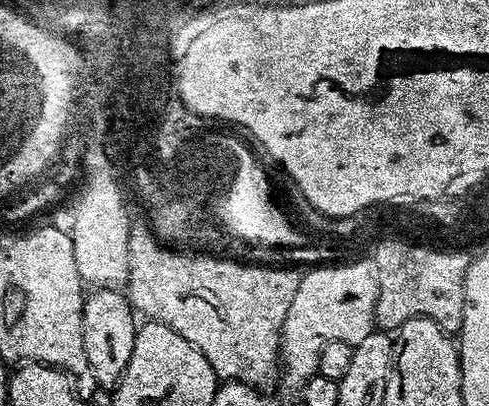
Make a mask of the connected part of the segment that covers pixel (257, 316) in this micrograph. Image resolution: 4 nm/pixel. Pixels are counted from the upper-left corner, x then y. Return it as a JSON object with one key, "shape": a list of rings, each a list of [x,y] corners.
{"shape":[[[134,227],[129,234],[129,278],[127,281],[127,295],[136,311],[138,313],[145,312],[150,308],[153,312],[161,312],[164,308],[170,308],[169,313],[161,312],[155,316],[156,323],[173,328],[175,334],[183,334],[187,338],[187,342],[191,342],[191,346],[195,346],[195,350],[199,350],[207,358],[207,362],[211,362],[211,366],[215,370],[215,374],[222,381],[236,382],[239,384],[248,384],[251,388],[258,390],[265,390],[265,387],[273,380],[273,367],[278,367],[279,353],[281,350],[281,332],[285,327],[285,319],[291,310],[291,302],[293,301],[293,293],[299,286],[302,273],[297,270],[289,276],[289,280],[281,280],[277,285],[269,284],[269,280],[265,276],[261,276],[258,280],[248,280],[245,275],[248,274],[249,268],[245,264],[240,264],[237,260],[228,260],[225,256],[205,256],[209,254],[194,254],[189,250],[178,250],[173,246],[166,246],[148,227],[137,228]]]}

